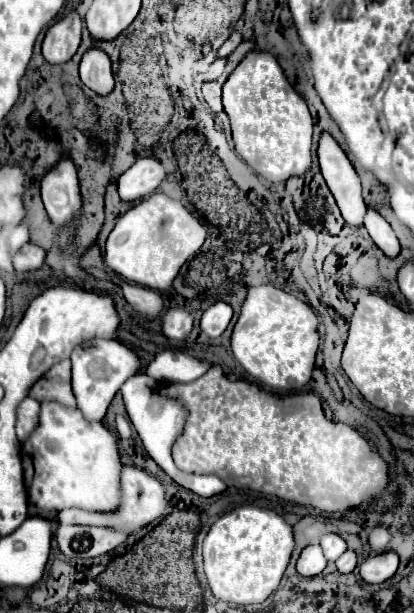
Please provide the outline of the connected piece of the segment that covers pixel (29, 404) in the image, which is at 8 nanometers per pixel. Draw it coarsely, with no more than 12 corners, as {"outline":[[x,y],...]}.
{"outline":[[26,397],[16,409],[20,443],[36,427],[40,403]]}

